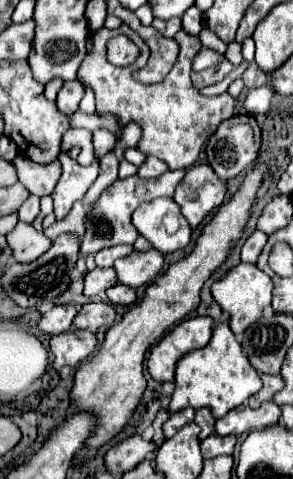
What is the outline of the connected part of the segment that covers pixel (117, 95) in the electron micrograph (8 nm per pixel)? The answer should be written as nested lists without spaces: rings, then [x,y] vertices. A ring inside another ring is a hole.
[[[122,26],[118,30],[96,30],[92,34],[92,52],[86,54],[86,58],[80,66],[80,76],[78,76],[94,88],[96,112],[118,114],[120,126],[126,126],[128,122],[138,122],[142,126],[142,140],[138,144],[138,150],[160,158],[168,166],[168,170],[190,168],[198,160],[198,154],[200,154],[204,142],[214,134],[214,130],[218,128],[218,124],[222,120],[232,118],[232,110],[234,110],[234,98],[228,92],[208,98],[208,96],[202,96],[192,86],[192,80],[190,80],[192,58],[200,50],[200,40],[196,36],[190,36],[184,30],[180,30],[176,34],[176,42],[180,46],[180,54],[178,54],[178,60],[176,60],[174,68],[170,70],[168,78],[164,78],[164,82],[160,82],[160,84],[144,86],[132,78],[132,72],[142,68],[148,60],[148,46],[144,44],[144,40],[126,26]],[[118,34],[128,36],[140,48],[140,56],[136,58],[136,62],[130,66],[124,66],[124,68],[104,62],[104,44]]]

